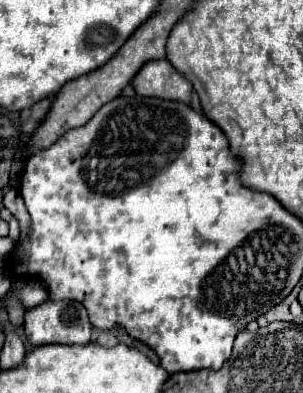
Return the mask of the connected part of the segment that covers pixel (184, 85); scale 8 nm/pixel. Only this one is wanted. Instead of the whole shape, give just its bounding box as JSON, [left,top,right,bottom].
[133,60,191,104]

